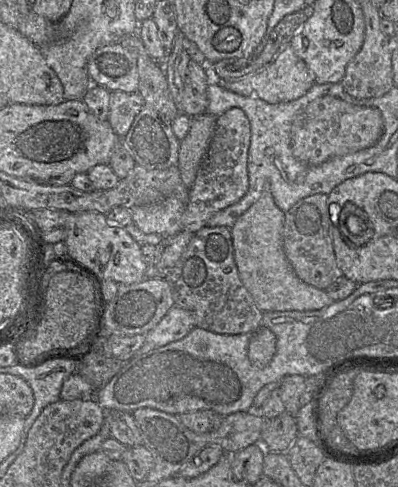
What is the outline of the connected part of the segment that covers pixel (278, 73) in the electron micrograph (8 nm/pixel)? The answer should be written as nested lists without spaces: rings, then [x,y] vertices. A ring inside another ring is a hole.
[[[285,45],[276,58],[263,69],[240,78],[219,80],[219,82],[229,91],[243,96],[257,97],[270,104],[296,100],[305,95],[315,83],[313,73],[290,45]]]

